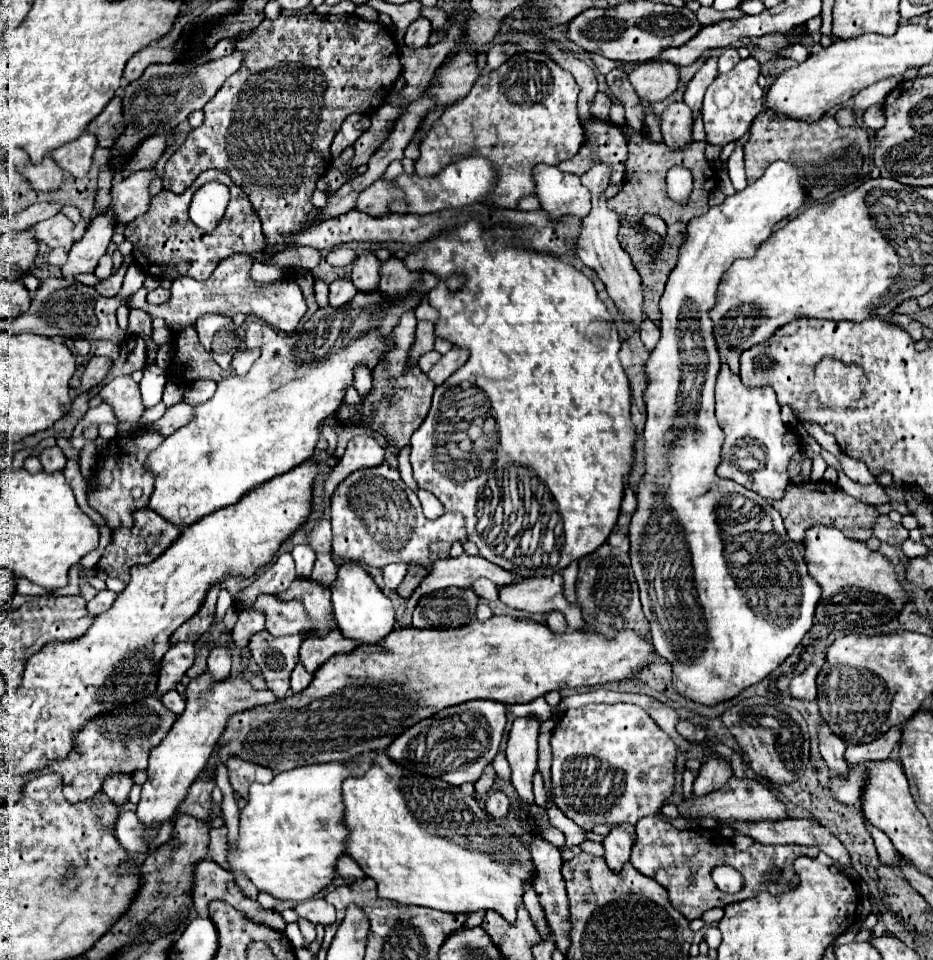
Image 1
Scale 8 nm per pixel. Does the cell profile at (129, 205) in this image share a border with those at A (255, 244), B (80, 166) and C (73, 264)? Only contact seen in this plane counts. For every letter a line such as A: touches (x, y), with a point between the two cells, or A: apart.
A: touches (139, 215)
B: apart
C: touches (115, 216)

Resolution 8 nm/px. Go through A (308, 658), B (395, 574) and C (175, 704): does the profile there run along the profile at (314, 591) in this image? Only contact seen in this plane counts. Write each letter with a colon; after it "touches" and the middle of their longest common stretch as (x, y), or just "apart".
A: touches (326, 629)
B: apart
C: apart

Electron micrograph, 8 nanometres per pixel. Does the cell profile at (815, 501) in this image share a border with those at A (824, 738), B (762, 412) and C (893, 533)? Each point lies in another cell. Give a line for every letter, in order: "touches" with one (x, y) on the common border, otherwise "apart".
A: apart
B: touches (783, 494)
C: touches (874, 525)

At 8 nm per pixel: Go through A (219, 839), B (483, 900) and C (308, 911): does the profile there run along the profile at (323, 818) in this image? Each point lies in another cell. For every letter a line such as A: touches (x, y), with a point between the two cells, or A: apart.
A: touches (227, 859)
B: touches (344, 803)
C: touches (305, 899)

